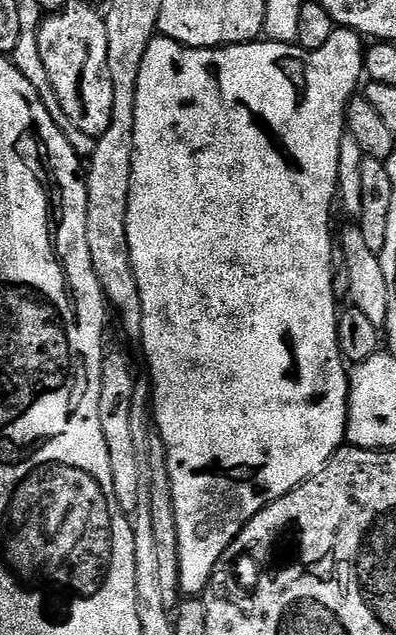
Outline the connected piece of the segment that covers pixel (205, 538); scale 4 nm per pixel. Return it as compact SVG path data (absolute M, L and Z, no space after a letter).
M337 29L337 30L336 30L336 32L335 32L335 33L333 33L333 34L332 34L332 36L331 36L331 37L330 37L330 41L326 41L326 45L322 45L322 49L318 49L318 50L317 50L317 51L305 51L305 50L304 50L304 48L303 48L303 47L301 47L301 46L299 46L299 45L293 45L293 44L290 44L290 43L270 43L270 42L267 42L267 41L253 41L253 42L251 42L251 43L234 43L234 44L232 44L232 46L230 46L230 47L187 47L187 46L186 46L186 45L182 45L182 44L181 44L181 43L179 43L179 42L178 42L178 41L174 41L174 40L173 40L173 39L165 39L165 38L163 38L163 37L155 37L155 38L152 38L152 40L151 40L151 41L150 41L150 43L149 43L149 48L148 48L148 49L146 49L146 55L145 55L145 56L144 56L144 58L143 58L143 60L142 60L142 67L141 67L141 76L140 76L140 77L138 77L138 85L137 85L137 101L135 101L135 102L134 102L134 157L133 157L133 158L132 158L132 180L131 180L131 181L130 181L130 201L129 201L129 202L128 202L128 212L127 212L127 213L126 213L126 237L127 237L127 238L128 238L128 248L129 248L129 249L130 249L130 261L131 261L131 262L132 262L132 264L133 264L133 265L134 265L134 277L135 277L135 278L136 278L136 280L137 280L137 281L138 281L138 293L139 293L139 294L140 294L140 296L141 296L141 297L142 297L142 333L141 333L141 334L140 334L140 339L141 339L141 340L142 340L142 344L143 344L143 343L144 343L144 355L145 355L145 357L146 357L146 358L148 358L148 371L149 371L149 373L148 373L148 372L147 372L147 374L148 374L148 375L149 375L149 376L150 376L150 382L151 382L151 385L152 385L152 398L151 398L151 400L150 400L150 403L151 403L151 406L152 406L152 407L153 407L153 408L154 408L154 427L155 427L155 430L156 430L156 427L157 427L157 429L158 429L158 430L160 430L160 431L157 431L157 432L158 432L158 437L159 437L159 439L160 439L160 440L161 440L161 441L163 441L163 443L164 443L164 448L165 448L165 449L166 449L166 457L167 457L167 458L168 458L168 468L169 468L169 469L170 469L170 489L171 489L171 490L172 490L172 496L173 496L173 497L174 497L174 521L178 521L178 561L179 561L179 562L180 562L180 591L181 591L181 592L183 592L183 594L184 594L184 595L185 595L185 596L188 596L188 597L200 597L200 596L203 596L203 593L204 593L204 590L206 590L206 588L207 588L207 587L208 587L208 583L209 583L209 582L210 582L210 581L211 581L211 580L212 580L212 574L213 574L213 573L214 573L214 569L215 569L215 568L216 568L216 566L217 566L217 565L218 565L218 561L219 561L219 560L220 560L220 558L221 558L221 557L222 557L222 553L226 553L226 549L227 549L227 548L228 548L228 546L230 546L230 544L232 544L232 542L233 542L233 541L234 541L234 540L235 540L235 539L237 539L237 537L239 537L239 536L240 536L240 531L241 531L241 529L243 529L243 527L244 527L244 526L246 526L246 524L248 524L248 522L250 522L250 520L251 520L251 519L252 519L252 518L254 518L254 516L255 516L255 515L257 515L257 514L258 514L258 513L259 513L259 512L260 512L260 511L261 511L261 510L262 510L262 509L266 509L266 508L267 508L267 507L269 507L269 505L271 505L271 503L273 503L273 502L274 502L274 501L278 501L278 500L279 500L279 499L281 499L281 498L282 498L282 497L286 497L286 493L290 493L290 492L291 492L291 491L292 491L292 490L294 490L294 488L296 488L296 487L297 487L297 486L298 486L298 485L302 485L302 484L303 484L303 483L304 483L304 482L306 482L306 481L307 481L307 480L308 480L308 479L309 479L309 478L310 478L310 477L314 477L314 476L315 476L315 475L317 475L317 473L318 473L318 472L320 472L320 470L321 470L321 469L322 469L322 468L324 468L324 466L325 466L325 465L326 465L326 461L330 461L330 457L331 457L331 456L332 456L332 454L334 454L334 452L335 452L335 451L338 451L338 450L340 450L340 448L341 448L341 447L343 447L343 446L345 446L345 443L346 443L346 425L347 425L347 424L348 424L348 377L349 377L349 374L350 374L350 371L349 371L349 368L348 368L348 367L347 367L347 366L346 366L346 360L345 360L345 358L344 358L344 357L343 357L343 356L342 356L342 354L341 354L341 351L340 351L340 345L339 345L339 325L338 325L338 323L337 323L337 320L338 320L338 302L337 302L337 300L336 300L336 297L335 297L335 295L334 295L334 290L333 290L333 286L332 286L332 285L331 285L331 247L332 247L332 245L333 245L333 244L334 244L334 231L333 231L333 235L332 235L332 203L333 203L333 207L334 207L334 204L335 204L335 203L336 203L336 202L337 202L337 199L338 199L338 192L337 192L337 189L336 189L336 186L337 186L337 185L338 185L338 149L339 149L339 148L340 148L340 146L341 146L341 145L342 145L342 141L343 141L343 140L344 140L344 137L345 137L345 134L346 134L346 124L345 124L345 121L344 121L344 112L345 112L345 111L347 111L347 110L348 110L348 102L349 102L349 101L351 101L351 99L352 99L352 98L353 98L353 97L354 97L354 96L355 96L355 95L356 95L356 94L357 94L357 91L358 91L358 88L359 88L359 87L360 87L360 86L361 86L361 83L360 83L360 79L361 79L361 80L363 80L363 79L364 79L364 78L365 78L365 74L364 74L364 57L365 57L365 54L366 54L366 43L365 43L365 40L364 40L364 39L363 39L363 38L361 38L361 36L359 36L359 35L357 35L357 34L356 34L356 32L355 32L355 31L349 31L349 30L347 30L347 29Z

